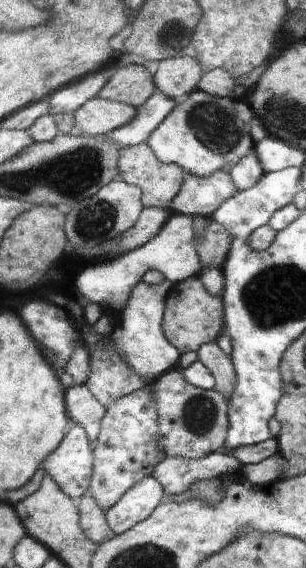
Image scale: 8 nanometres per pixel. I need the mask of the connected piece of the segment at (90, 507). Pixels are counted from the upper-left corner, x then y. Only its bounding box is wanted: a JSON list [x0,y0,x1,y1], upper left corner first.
[77,489,116,544]

